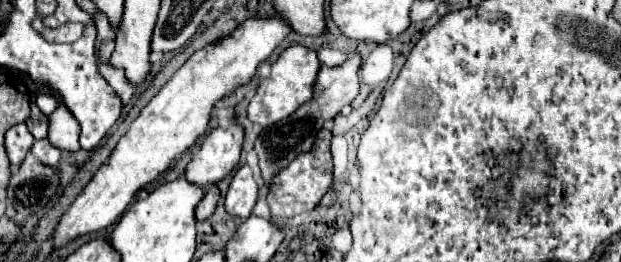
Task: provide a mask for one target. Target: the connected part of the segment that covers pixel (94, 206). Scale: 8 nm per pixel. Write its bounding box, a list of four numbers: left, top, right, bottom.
[54,16,290,246]

